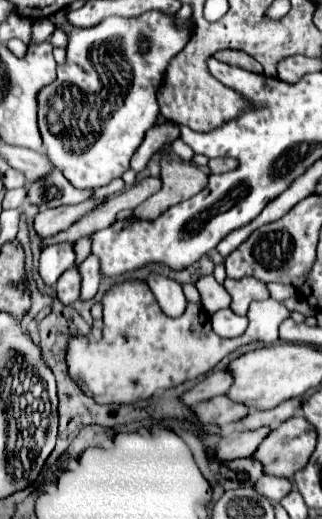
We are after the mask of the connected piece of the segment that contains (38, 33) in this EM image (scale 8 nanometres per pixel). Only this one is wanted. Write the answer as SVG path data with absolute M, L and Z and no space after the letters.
M38 20L38 22L32 26L32 44L46 42L52 32L54 32L54 24L52 24L50 20Z

